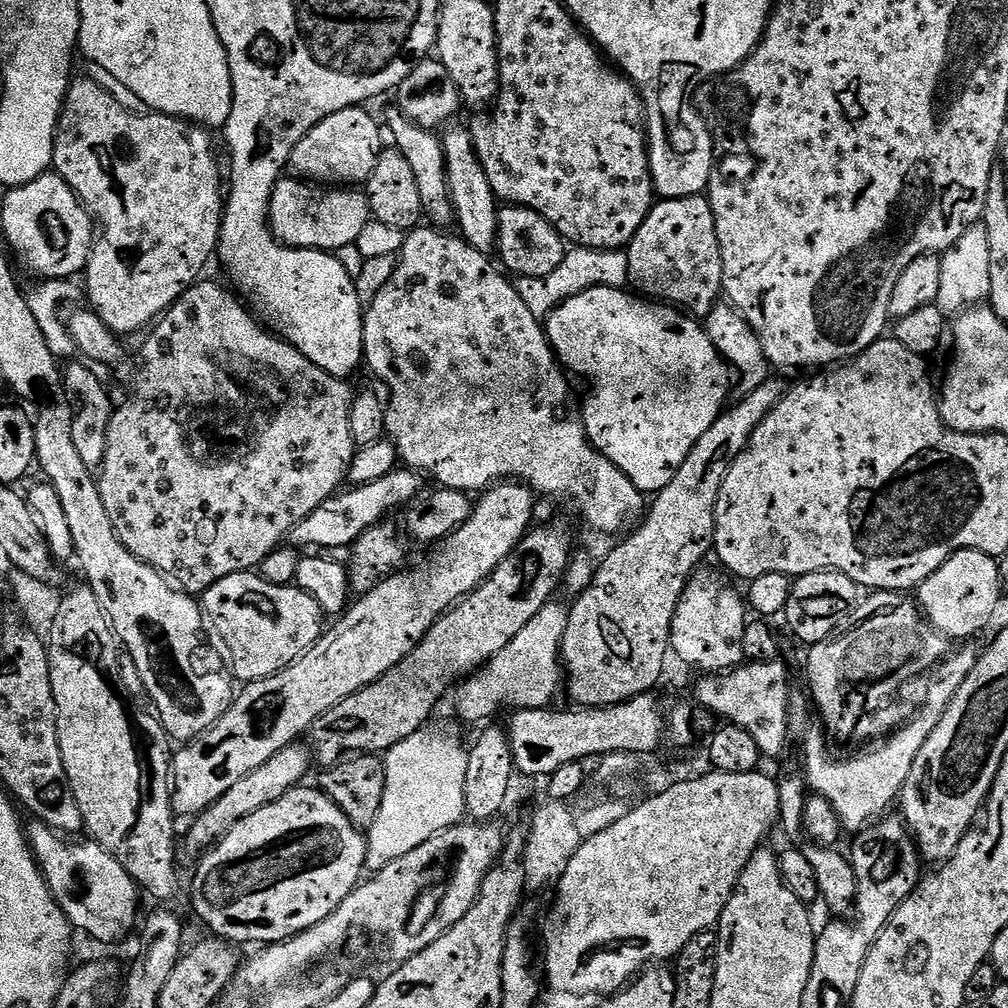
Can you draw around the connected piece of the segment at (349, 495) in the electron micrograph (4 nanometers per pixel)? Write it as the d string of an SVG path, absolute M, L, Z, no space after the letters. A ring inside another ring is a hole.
M400 466L390 474L386 474L386 478L349 487L349 492L337 491L336 495L319 504L305 520L298 522L298 526L294 526L294 530L288 535L287 543L297 550L303 549L303 544L308 547L308 550L351 549L356 540L362 538L362 534L366 534L368 528L373 528L385 518L391 517L388 515L395 508L400 508L403 504L411 505L420 496L418 495L420 480L422 481L421 473Z

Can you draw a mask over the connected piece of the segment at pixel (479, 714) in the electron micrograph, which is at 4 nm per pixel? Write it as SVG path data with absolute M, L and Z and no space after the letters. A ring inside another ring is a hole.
M549 601L505 649L479 672L465 677L452 694L457 716L470 724L484 724L504 706L514 706L516 710L551 707L564 684L560 644L568 625L568 614L566 604Z

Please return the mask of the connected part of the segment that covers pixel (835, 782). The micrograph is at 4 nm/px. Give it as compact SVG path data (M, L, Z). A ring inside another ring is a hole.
M964 648L957 656L949 655L937 664L930 673L932 681L928 684L928 697L925 698L920 713L909 724L908 721L901 723L883 742L869 743L863 750L857 751L860 752L857 756L852 756L849 760L828 760L830 744L823 731L805 734L802 765L804 778L815 795L826 798L826 802L834 806L834 810L840 816L841 829L845 833L863 832L865 828L881 819L891 804L893 807L899 801L900 792L906 786L906 778L910 778L914 758L918 758L918 750L926 746L926 738L930 738L930 734L934 734L934 726L942 722L946 706L950 706L954 694L958 694L970 670L974 670L977 659L977 649Z

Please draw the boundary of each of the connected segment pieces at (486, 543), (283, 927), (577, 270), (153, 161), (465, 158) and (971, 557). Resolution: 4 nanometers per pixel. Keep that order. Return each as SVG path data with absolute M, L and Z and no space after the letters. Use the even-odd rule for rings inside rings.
M501 482L499 484L492 485L491 488L487 489L473 503L472 513L469 518L466 519L464 525L462 525L456 532L453 532L446 540L439 545L440 553L429 562L425 568L416 568L413 572L409 570L401 570L383 580L374 590L363 593L359 597L360 600L351 605L335 621L336 624L327 629L324 635L321 636L318 641L309 652L305 652L299 660L296 660L291 664L290 667L284 668L278 674L274 674L270 678L265 680L254 680L243 685L244 688L239 689L238 695L233 699L230 710L226 710L226 714L222 717L217 724L209 732L204 732L202 735L196 737L195 740L187 741L183 745L184 748L175 753L172 757L172 808L176 811L177 817L184 818L195 818L200 815L201 812L205 812L208 807L214 802L218 802L218 798L222 798L222 794L226 794L226 790L230 790L230 786L235 786L238 782L238 778L246 778L246 774L250 774L250 770L258 770L258 766L262 766L262 762L270 762L270 758L274 758L274 754L278 754L278 750L282 750L286 746L297 743L301 739L300 735L307 733L311 729L312 724L318 719L322 718L322 714L326 714L326 710L330 710L334 706L338 706L338 702L342 702L346 698L350 698L350 694L354 694L358 690L362 690L366 686L370 686L374 682L378 682L387 674L394 666L398 666L404 659L409 656L414 649L422 642L422 638L432 628L432 624L435 620L439 620L453 604L459 604L464 597L472 593L479 584L484 581L487 576L494 574L496 568L501 567L511 557L512 551L518 547L521 540L528 535L530 529L533 527L534 521L532 521L532 499L534 499L534 493L527 484L519 482Z
M308 787L291 788L285 796L278 798L278 802L270 802L270 806L262 806L262 810L254 810L254 814L242 818L242 822L238 822L238 826L231 828L219 844L199 861L201 864L197 866L196 877L192 880L192 904L196 907L201 922L212 931L209 933L236 946L241 946L240 944L256 944L255 946L278 944L282 940L289 940L291 936L306 931L307 928L313 928L318 922L334 914L334 910L338 910L338 906L342 906L345 898L361 884L362 877L365 875L363 872L366 872L368 868L368 841L365 833L352 824L350 818L346 818L346 814L342 814L342 810L338 810L334 801L326 793L320 791L319 787Z
M571 247L558 268L546 276L522 276L515 279L516 289L530 312L541 320L562 301L596 287L624 288L628 282L629 260L625 251L602 251L600 249Z
M87 78L73 79L68 85L68 93L64 99L64 108L60 111L60 125L56 128L56 145L54 146L54 154L52 155L52 168L55 173L60 175L66 180L66 182L76 192L77 198L81 201L85 208L94 217L95 223L98 225L98 235L95 237L95 244L92 247L92 253L89 255L88 265L86 269L86 276L88 276L88 284L86 283L86 300L90 305L93 312L97 312L102 318L104 325L117 334L123 334L123 332L136 332L139 328L147 329L149 325L153 323L157 318L164 315L193 284L197 283L201 279L200 271L208 264L208 259L213 259L214 253L217 251L220 243L220 222L224 214L225 201L222 199L222 188L220 192L220 168L216 165L216 152L212 149L212 136L213 133L209 129L194 124L190 120L180 120L176 116L162 116L159 114L149 114L147 116L139 116L138 114L130 114L130 110L126 110L118 102L114 102L114 98L110 94L106 94L106 90L102 90L102 86L98 86L98 82Z
M467 127L451 128L447 129L448 133L443 133L442 141L454 220L457 225L460 223L458 232L466 243L474 246L474 250L491 253L496 247L501 205L492 192L490 178L486 178L486 170L482 170L482 162L476 153L471 131Z
M967 548L965 552L955 552L920 585L918 607L928 623L937 628L945 638L964 640L967 636L978 635L991 622L992 615L1000 604L1000 595L1002 589L997 561L991 556Z

